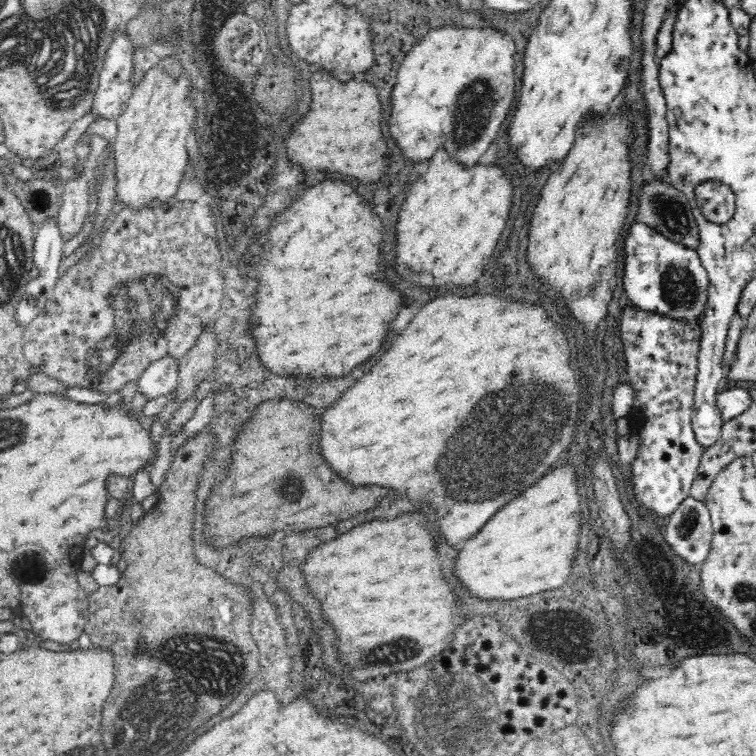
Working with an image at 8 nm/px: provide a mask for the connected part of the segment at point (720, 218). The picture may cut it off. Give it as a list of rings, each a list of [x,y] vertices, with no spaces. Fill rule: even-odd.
[[[704,180],[693,188],[694,201],[710,222],[728,222],[735,208],[731,186],[719,180]]]

